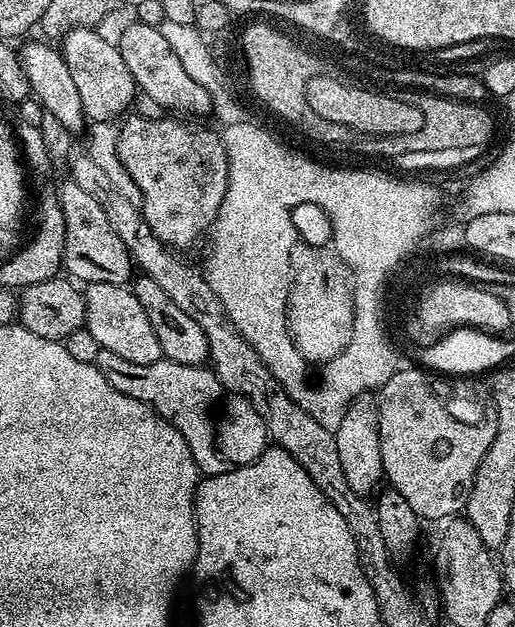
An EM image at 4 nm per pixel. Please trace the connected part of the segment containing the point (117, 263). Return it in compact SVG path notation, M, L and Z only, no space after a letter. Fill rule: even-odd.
M66 181L57 188L60 209L64 215L64 253L61 262L66 262L65 274L79 284L87 283L121 283L129 284L132 279L132 260L124 241L112 233L108 225L108 217L104 217L104 209L92 197L92 193L84 193L80 185Z

